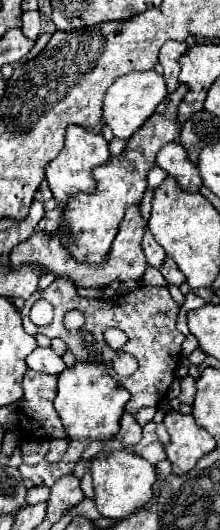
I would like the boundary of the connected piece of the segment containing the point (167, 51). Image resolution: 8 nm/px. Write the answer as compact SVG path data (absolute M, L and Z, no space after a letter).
M166 42L160 48L160 64L164 68L164 80L166 80L166 88L172 94L180 84L178 84L178 58L184 56L188 52L188 44L186 42Z

